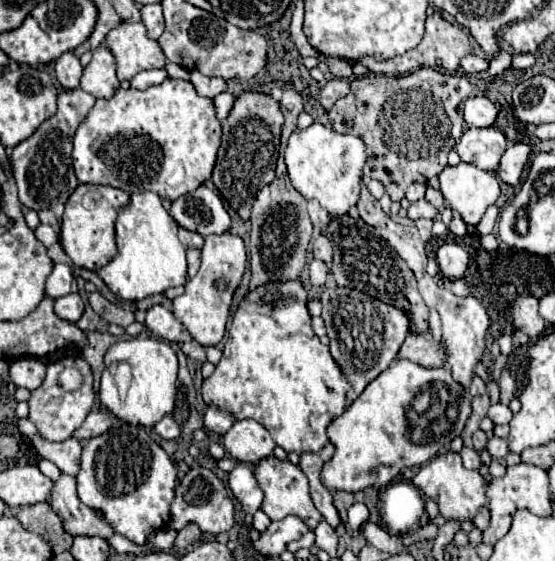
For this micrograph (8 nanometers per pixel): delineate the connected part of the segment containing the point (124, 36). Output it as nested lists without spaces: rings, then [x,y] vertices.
[[[122,22],[118,28],[110,30],[104,44],[116,58],[116,74],[120,80],[130,80],[142,70],[166,66],[160,44],[146,36],[142,22]]]

